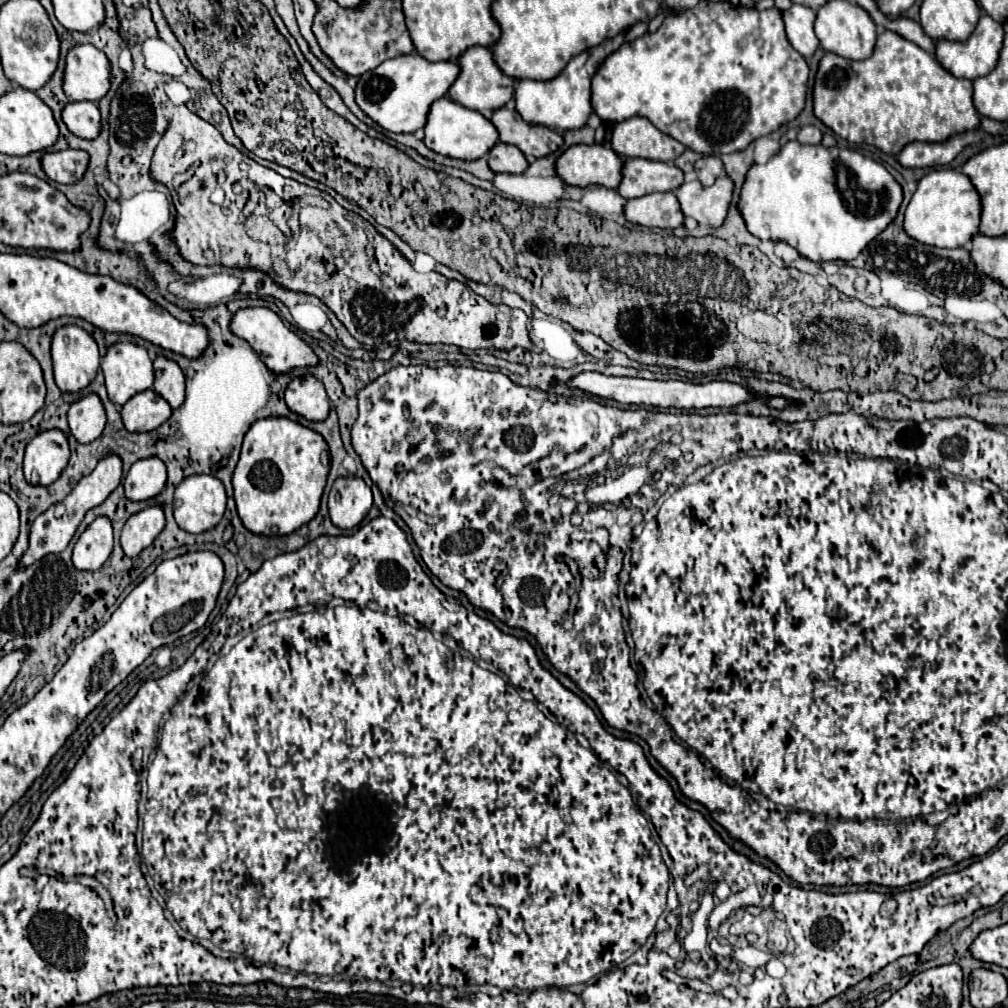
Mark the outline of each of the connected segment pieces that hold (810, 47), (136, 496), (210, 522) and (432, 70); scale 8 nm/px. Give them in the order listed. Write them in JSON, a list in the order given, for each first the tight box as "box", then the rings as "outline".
[{"box":[782,4,820,56],"outline":[[[792,4],[792,8],[782,12],[782,14],[784,14],[786,36],[788,36],[790,44],[802,56],[812,56],[816,52],[816,48],[820,46],[820,40],[814,34],[816,12],[812,8],[808,8],[808,6]]]},{"box":[124,456,166,500],"outline":[[[150,456],[142,458],[132,464],[126,480],[124,490],[128,500],[148,500],[162,492],[166,484],[166,466],[160,458]]]},{"box":[174,474,226,534],"outline":[[[210,474],[182,480],[174,494],[174,518],[186,532],[200,534],[214,528],[226,510],[224,484]]]},{"box":[356,54,460,134],"outline":[[[420,54],[398,56],[360,76],[356,84],[356,102],[384,130],[414,134],[424,126],[428,106],[432,106],[436,98],[444,98],[448,94],[458,74],[460,66],[456,66],[456,62],[430,62]]]}]

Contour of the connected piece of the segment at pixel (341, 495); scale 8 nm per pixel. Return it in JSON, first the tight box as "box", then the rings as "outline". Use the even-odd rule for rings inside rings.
{"box":[328,478,372,530],"outline":[[[338,478],[328,496],[330,518],[334,526],[348,530],[358,526],[372,508],[372,492],[362,478]]]}

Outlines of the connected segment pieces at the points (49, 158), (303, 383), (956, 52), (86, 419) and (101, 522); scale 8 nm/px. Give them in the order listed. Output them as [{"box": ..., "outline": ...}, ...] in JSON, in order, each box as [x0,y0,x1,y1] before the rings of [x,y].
[{"box":[42,150,88,184],"outline":[[[62,150],[48,152],[42,156],[42,168],[50,180],[58,184],[76,184],[82,180],[88,168],[88,152],[84,150]]]},{"box":[286,376,330,420],"outline":[[[314,376],[292,378],[286,388],[286,404],[292,412],[308,420],[324,420],[330,410],[330,402],[322,382]]]},{"box":[936,14,1004,80],"outline":[[[986,14],[980,18],[976,30],[970,34],[970,38],[966,42],[948,42],[948,40],[940,40],[936,42],[936,58],[938,62],[954,76],[958,78],[968,78],[968,80],[976,80],[980,76],[990,74],[996,68],[996,62],[1000,58],[1000,48],[1004,42],[1004,28],[1000,22],[988,18]]]},{"box":[68,394,106,442],"outline":[[[86,394],[76,400],[68,410],[68,424],[78,442],[96,440],[106,426],[106,412],[98,394]]]},{"box":[72,516,112,570],"outline":[[[98,516],[76,540],[72,562],[78,570],[98,570],[112,552],[112,524]]]}]

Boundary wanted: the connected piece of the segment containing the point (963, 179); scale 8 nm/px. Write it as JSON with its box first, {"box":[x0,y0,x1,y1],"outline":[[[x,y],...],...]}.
{"box":[904,170,980,248],"outline":[[[934,170],[926,174],[918,190],[914,192],[906,216],[904,230],[918,242],[936,248],[960,248],[966,246],[980,232],[980,194],[972,186],[972,180],[958,170]]]}

